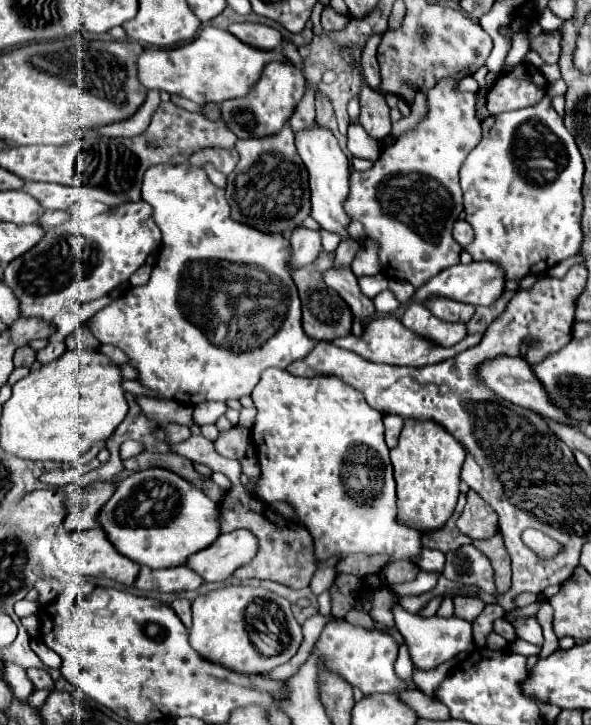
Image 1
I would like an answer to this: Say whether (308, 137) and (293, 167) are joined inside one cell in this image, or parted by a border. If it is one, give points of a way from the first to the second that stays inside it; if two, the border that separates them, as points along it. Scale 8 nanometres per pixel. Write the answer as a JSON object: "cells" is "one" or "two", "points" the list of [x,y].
{"cells":"two","points":[[294,132],[294,143],[297,152],[308,172],[311,201],[310,217]]}

